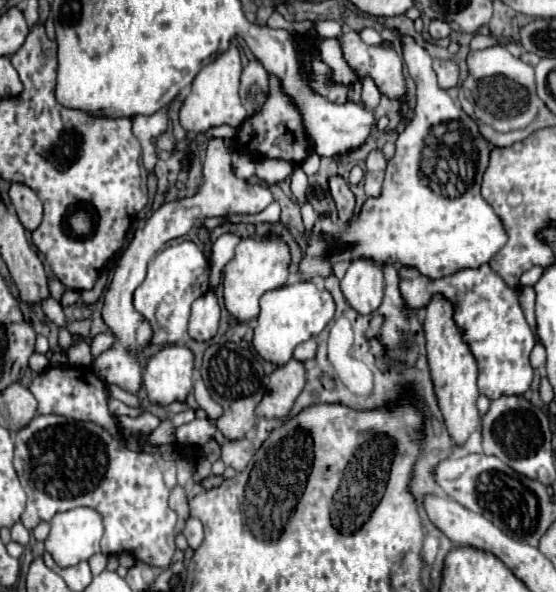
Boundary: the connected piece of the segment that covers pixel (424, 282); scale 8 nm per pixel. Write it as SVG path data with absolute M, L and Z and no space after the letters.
M488 263L442 279L430 279L412 267L400 267L398 273L400 295L406 309L422 309L434 295L442 295L454 305L454 321L478 365L478 389L482 395L488 399L498 399L500 395L522 395L530 389L534 371L528 355L534 347L534 335L520 307L518 291L510 289Z

